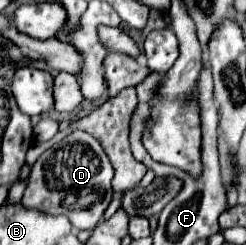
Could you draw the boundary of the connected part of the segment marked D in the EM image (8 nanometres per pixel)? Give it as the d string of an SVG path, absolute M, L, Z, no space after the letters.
M73 131L35 161L29 185L23 193L23 205L53 215L65 215L75 229L93 229L111 203L111 179L113 167L99 141L85 131Z

